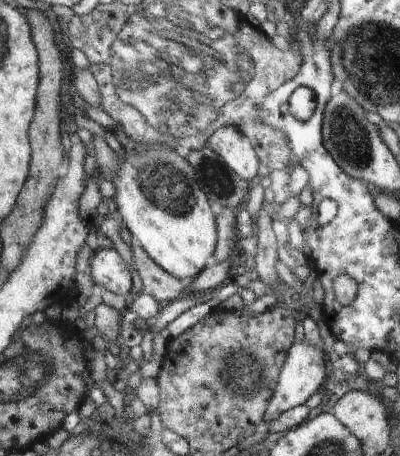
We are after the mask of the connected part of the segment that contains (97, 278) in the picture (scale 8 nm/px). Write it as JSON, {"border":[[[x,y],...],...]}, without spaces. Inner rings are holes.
{"border":[[[99,248],[91,256],[91,276],[95,284],[103,286],[114,295],[131,290],[131,272],[115,248]]]}

